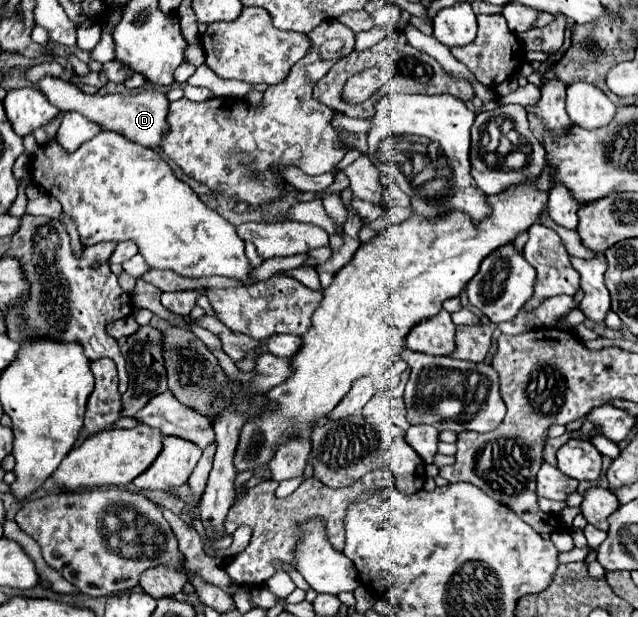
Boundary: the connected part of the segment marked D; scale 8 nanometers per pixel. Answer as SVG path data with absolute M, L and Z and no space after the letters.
M45 76L37 80L35 86L61 112L79 112L91 122L95 122L97 126L101 126L103 130L113 130L117 134L123 134L127 140L139 146L161 150L165 134L169 132L167 130L169 128L169 122L167 122L169 100L163 92L147 88L137 94L85 94L77 84L69 80L61 80L57 76Z

